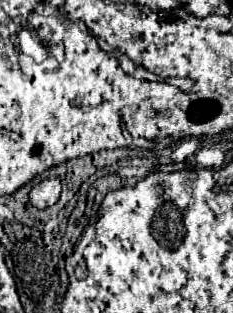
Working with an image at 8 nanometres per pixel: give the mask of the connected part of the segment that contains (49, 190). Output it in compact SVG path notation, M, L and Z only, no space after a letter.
M49 178L39 182L33 190L31 190L31 204L39 210L53 206L59 200L61 194L61 182L59 178Z

